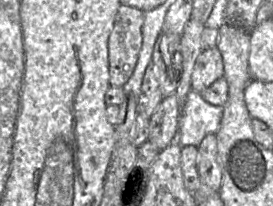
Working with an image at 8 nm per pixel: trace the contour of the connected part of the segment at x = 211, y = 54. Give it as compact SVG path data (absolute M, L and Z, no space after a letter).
M218 47L201 51L191 75L192 90L201 93L224 77L224 64Z

